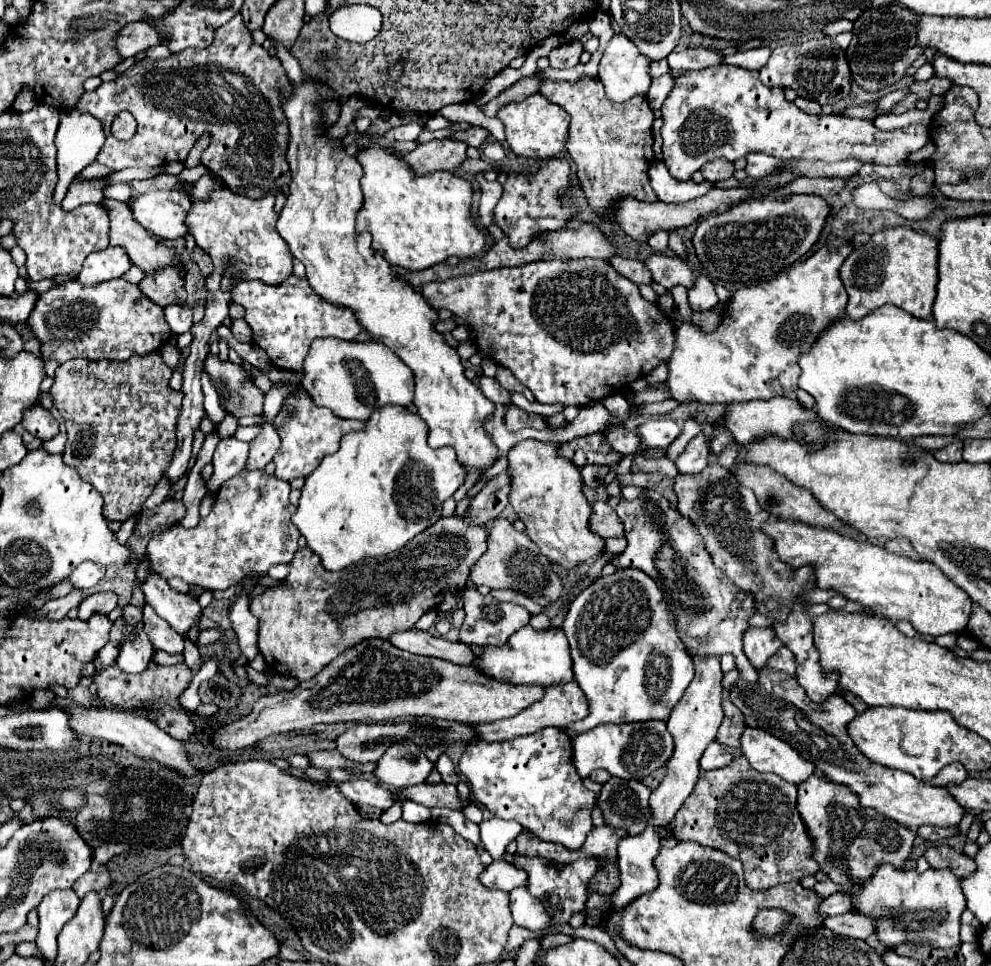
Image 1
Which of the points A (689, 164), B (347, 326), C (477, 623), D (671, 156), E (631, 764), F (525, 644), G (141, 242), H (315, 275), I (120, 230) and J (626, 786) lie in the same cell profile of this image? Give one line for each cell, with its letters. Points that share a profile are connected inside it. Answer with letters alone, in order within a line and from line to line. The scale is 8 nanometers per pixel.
A D
B
C
E
F
G I
H
J

